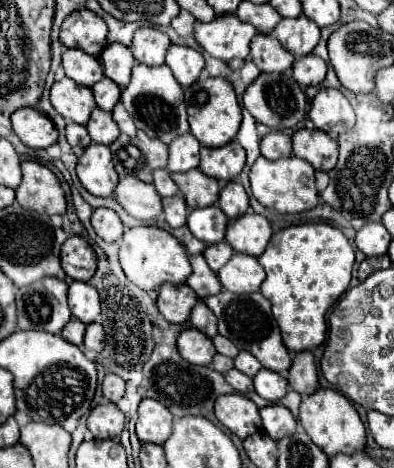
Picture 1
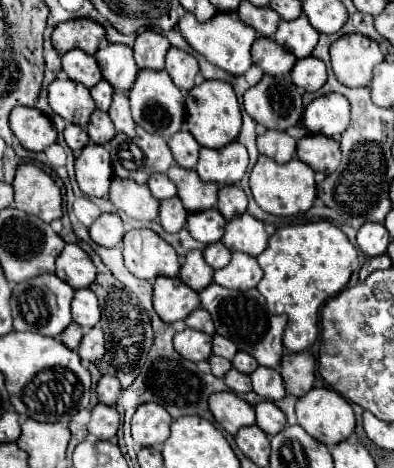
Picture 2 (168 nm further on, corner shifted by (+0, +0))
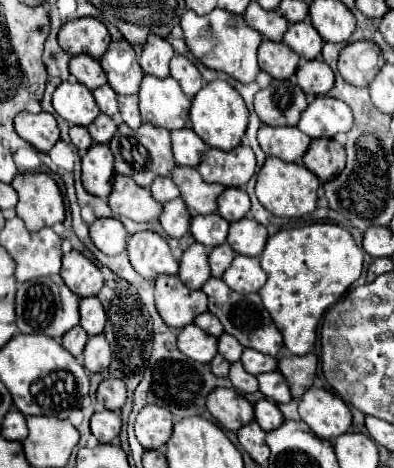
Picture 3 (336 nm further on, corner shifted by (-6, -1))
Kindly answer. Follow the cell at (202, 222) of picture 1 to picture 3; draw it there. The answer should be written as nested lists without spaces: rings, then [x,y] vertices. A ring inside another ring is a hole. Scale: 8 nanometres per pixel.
[[[209,214],[209,216],[195,216],[191,220],[191,234],[193,238],[203,244],[203,246],[219,246],[225,242],[229,230],[229,222],[223,220],[219,214]]]

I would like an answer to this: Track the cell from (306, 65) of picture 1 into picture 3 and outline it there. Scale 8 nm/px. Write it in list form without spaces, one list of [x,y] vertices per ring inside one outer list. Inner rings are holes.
[[[321,58],[301,62],[297,68],[297,84],[309,96],[327,94],[333,82],[335,82],[333,70]]]

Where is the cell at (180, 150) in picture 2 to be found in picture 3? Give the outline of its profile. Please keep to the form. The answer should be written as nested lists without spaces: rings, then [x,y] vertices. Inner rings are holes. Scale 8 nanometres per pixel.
[[[181,128],[171,130],[171,148],[179,166],[197,166],[205,152],[205,142],[191,128]]]

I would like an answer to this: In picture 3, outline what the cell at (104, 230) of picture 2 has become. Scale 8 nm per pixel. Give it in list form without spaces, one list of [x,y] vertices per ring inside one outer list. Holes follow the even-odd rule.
[[[97,218],[89,226],[89,236],[107,256],[117,256],[127,246],[127,230],[117,218]]]

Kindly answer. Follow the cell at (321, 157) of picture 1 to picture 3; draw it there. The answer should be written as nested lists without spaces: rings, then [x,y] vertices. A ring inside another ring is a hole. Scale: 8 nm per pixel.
[[[331,138],[311,140],[311,146],[303,156],[303,164],[317,174],[321,182],[333,180],[345,168],[345,148]]]

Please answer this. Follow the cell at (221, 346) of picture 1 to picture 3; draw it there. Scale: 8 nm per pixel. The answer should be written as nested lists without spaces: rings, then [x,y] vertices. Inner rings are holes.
[[[221,334],[219,336],[219,354],[225,356],[231,364],[241,358],[241,352],[243,352],[243,346],[231,334]]]

